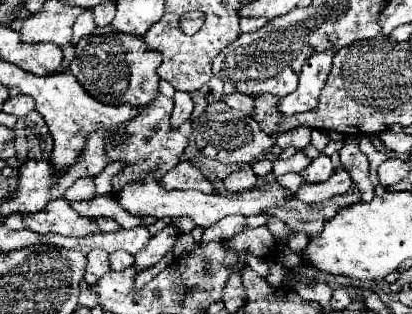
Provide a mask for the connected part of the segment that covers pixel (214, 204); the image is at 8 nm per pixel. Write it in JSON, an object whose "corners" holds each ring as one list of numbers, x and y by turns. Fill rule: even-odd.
{"corners":[[150,180,150,184,130,184,120,194,116,194,116,200,134,216,156,216,156,218,192,218,198,226,208,228,222,220,228,214,242,214,242,216,254,216,260,214,262,208,282,204,286,200,286,192,276,182,266,182,254,190,240,192,240,194,204,194,200,190,194,192,170,192,158,186,156,180]]}

